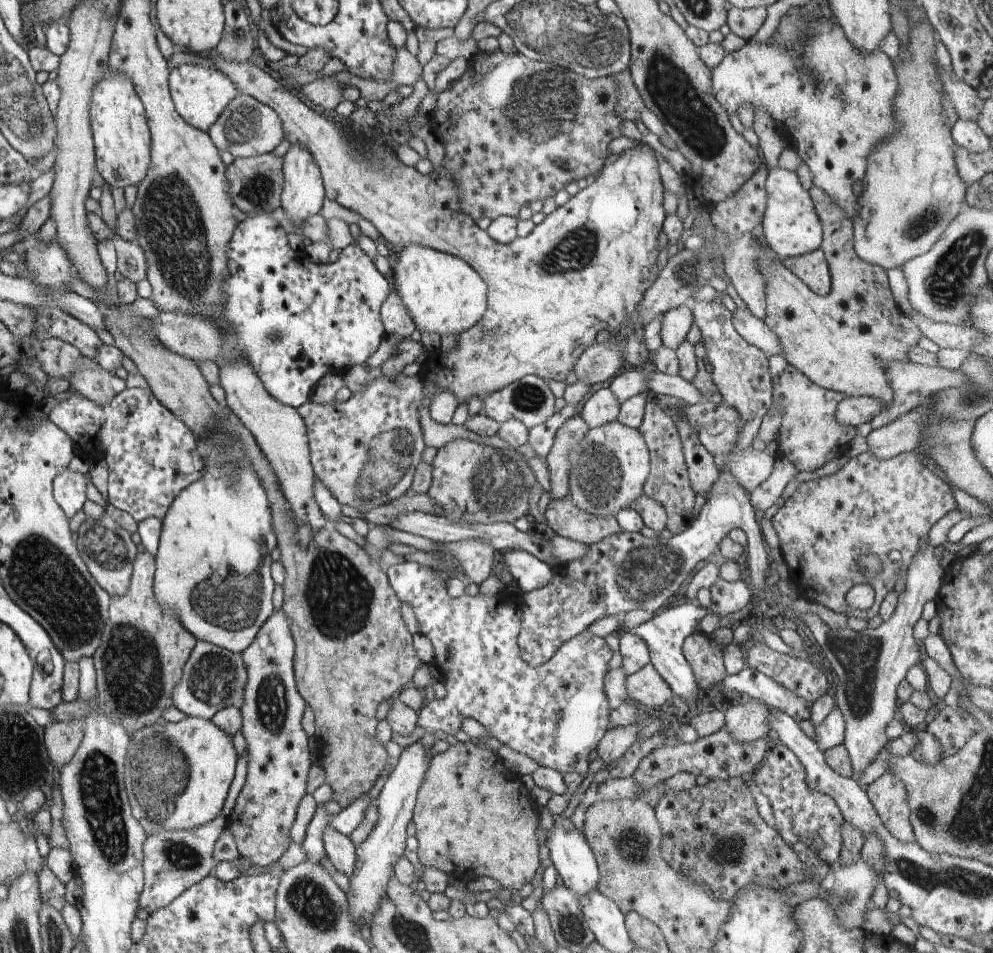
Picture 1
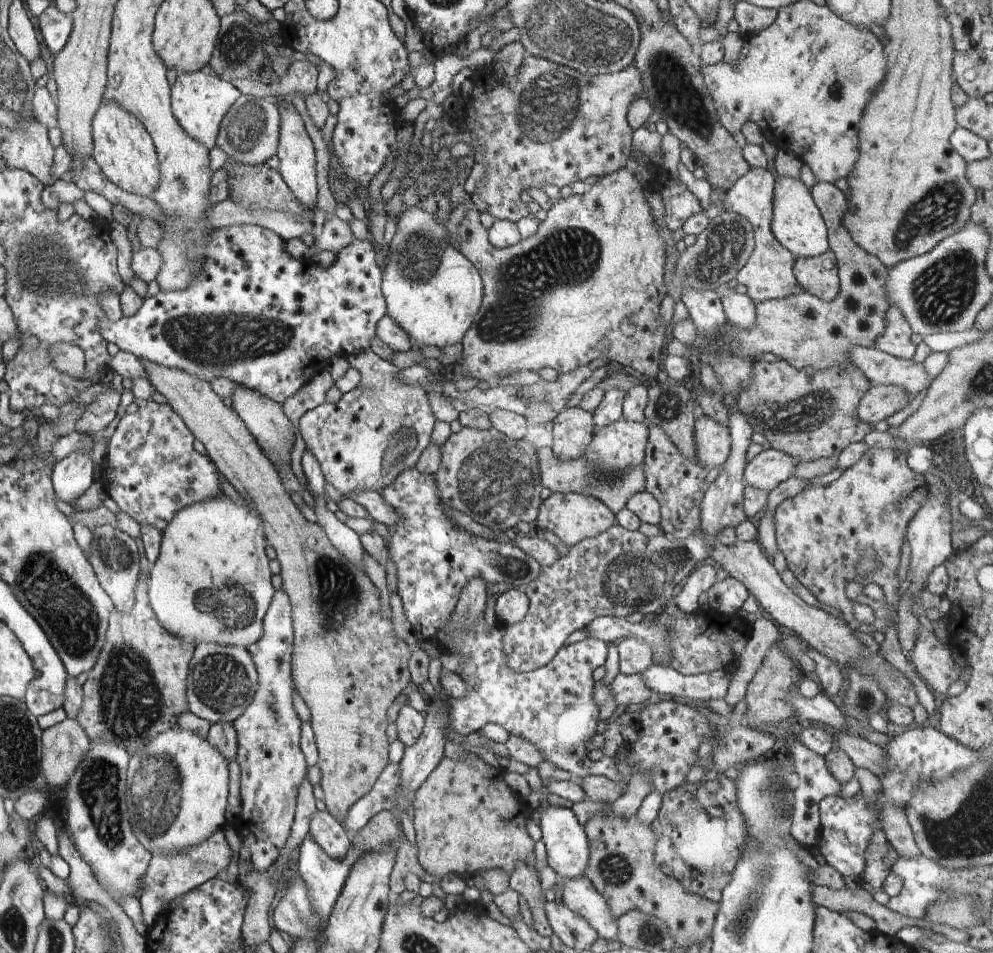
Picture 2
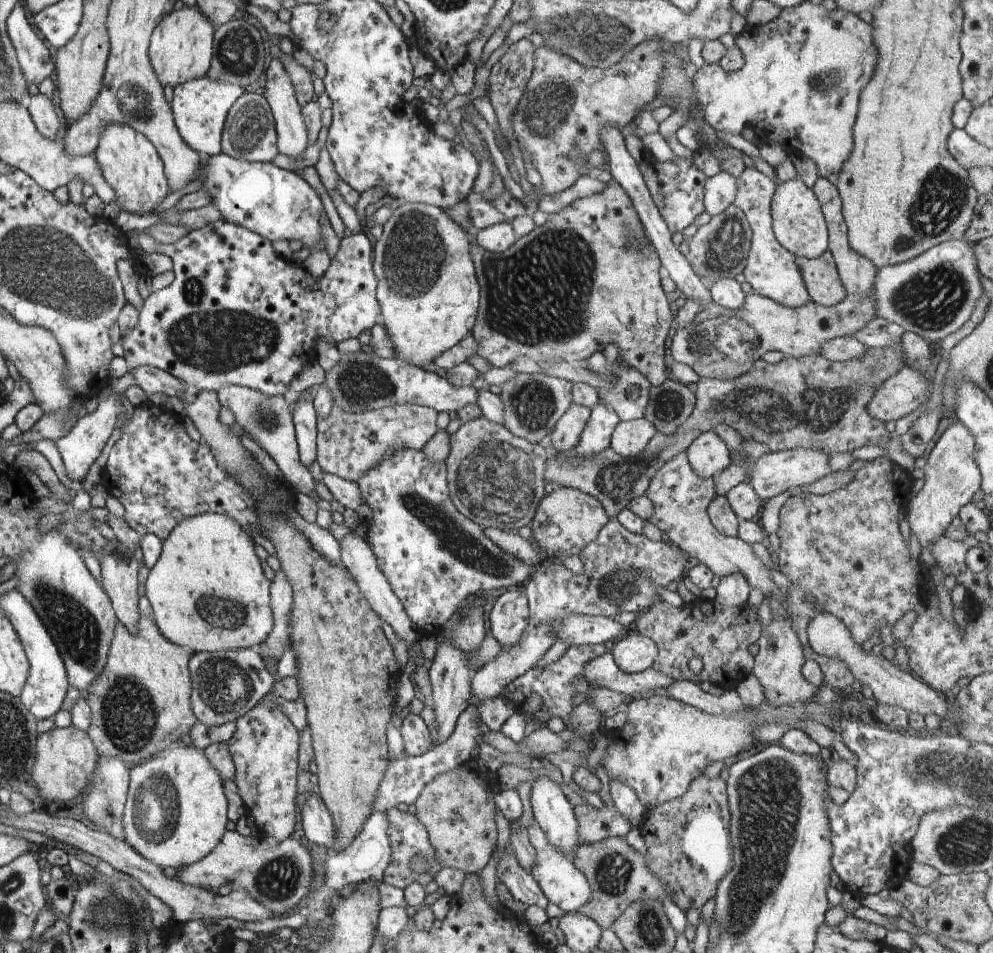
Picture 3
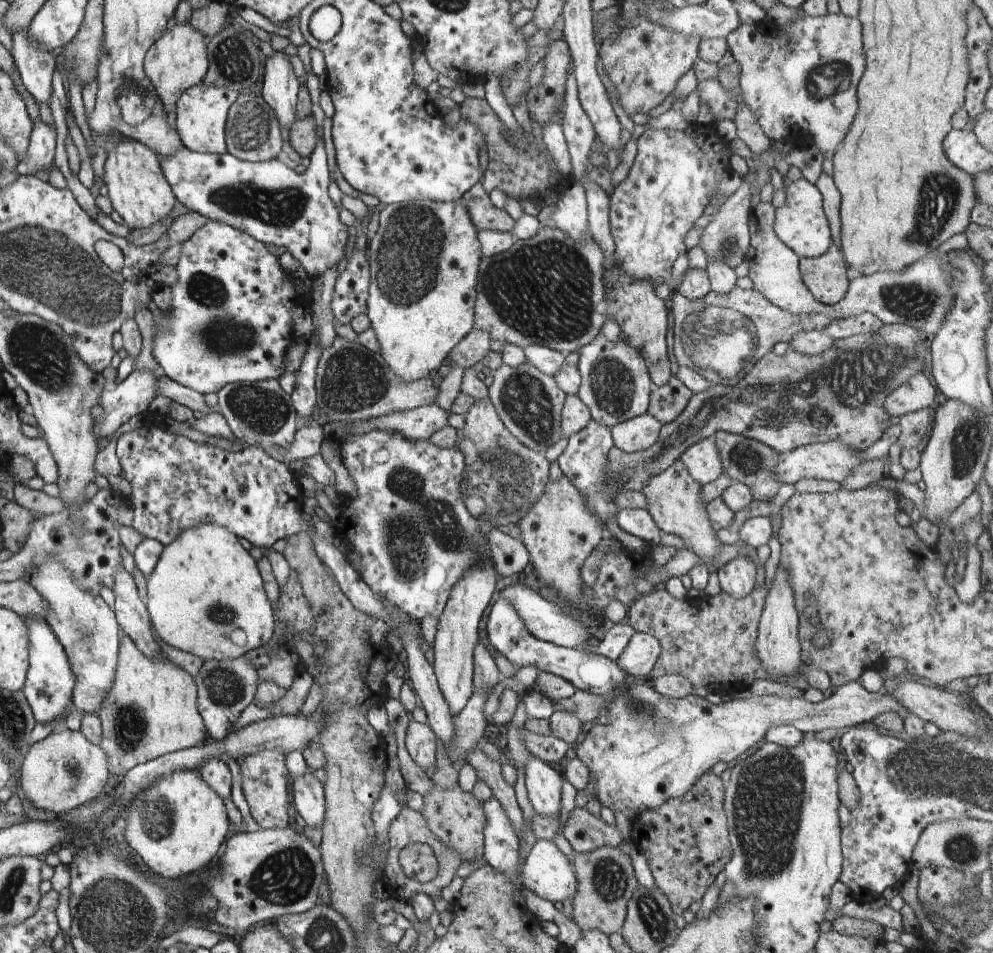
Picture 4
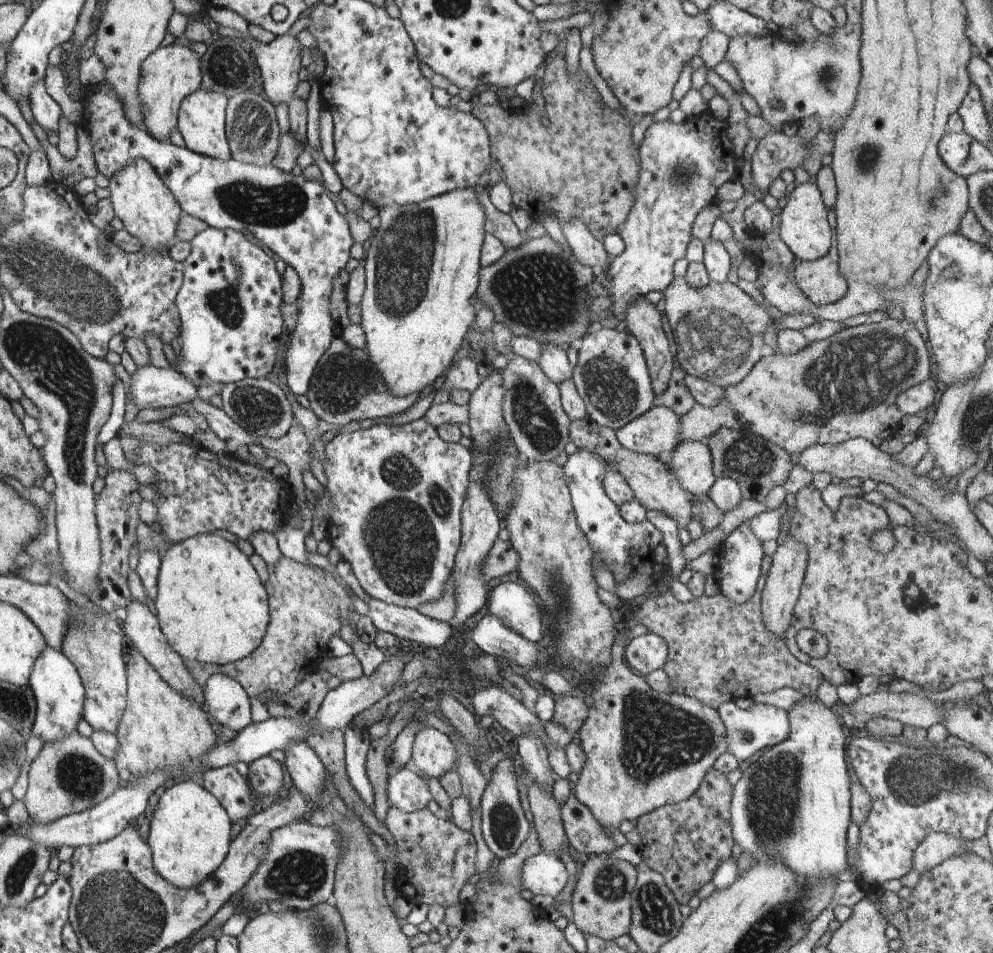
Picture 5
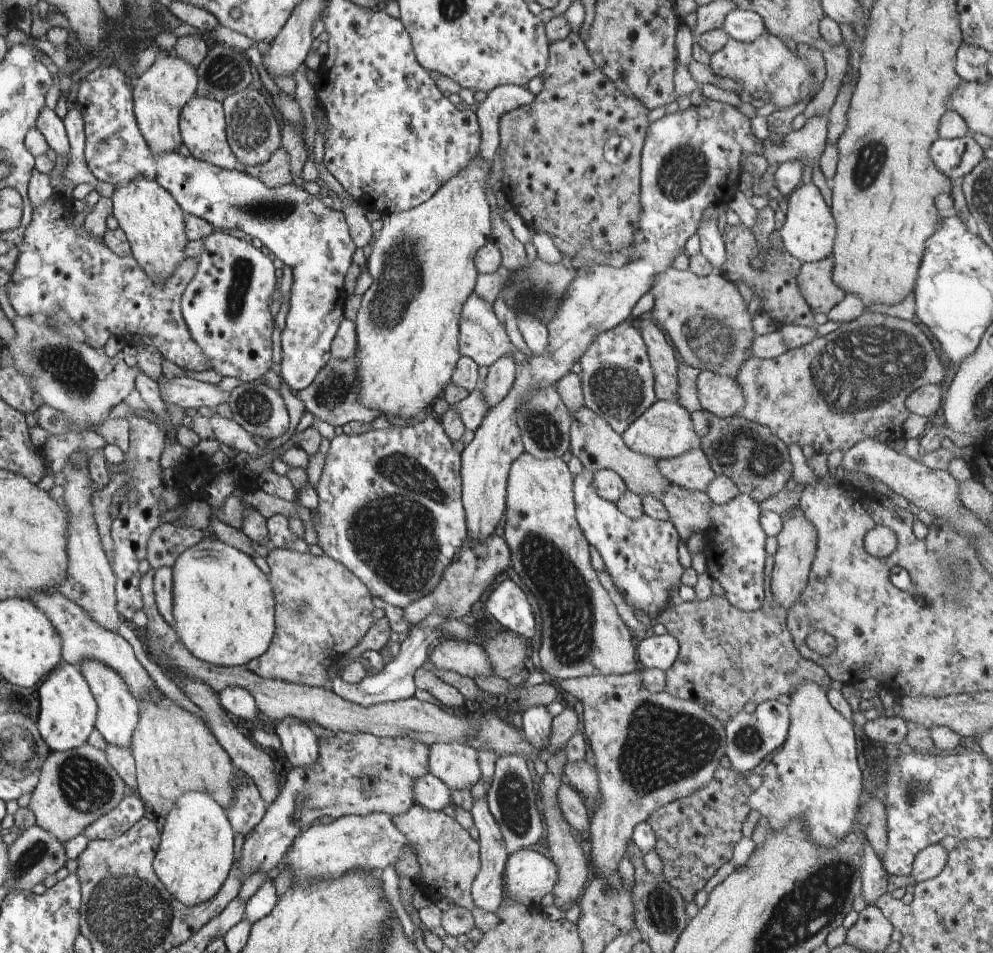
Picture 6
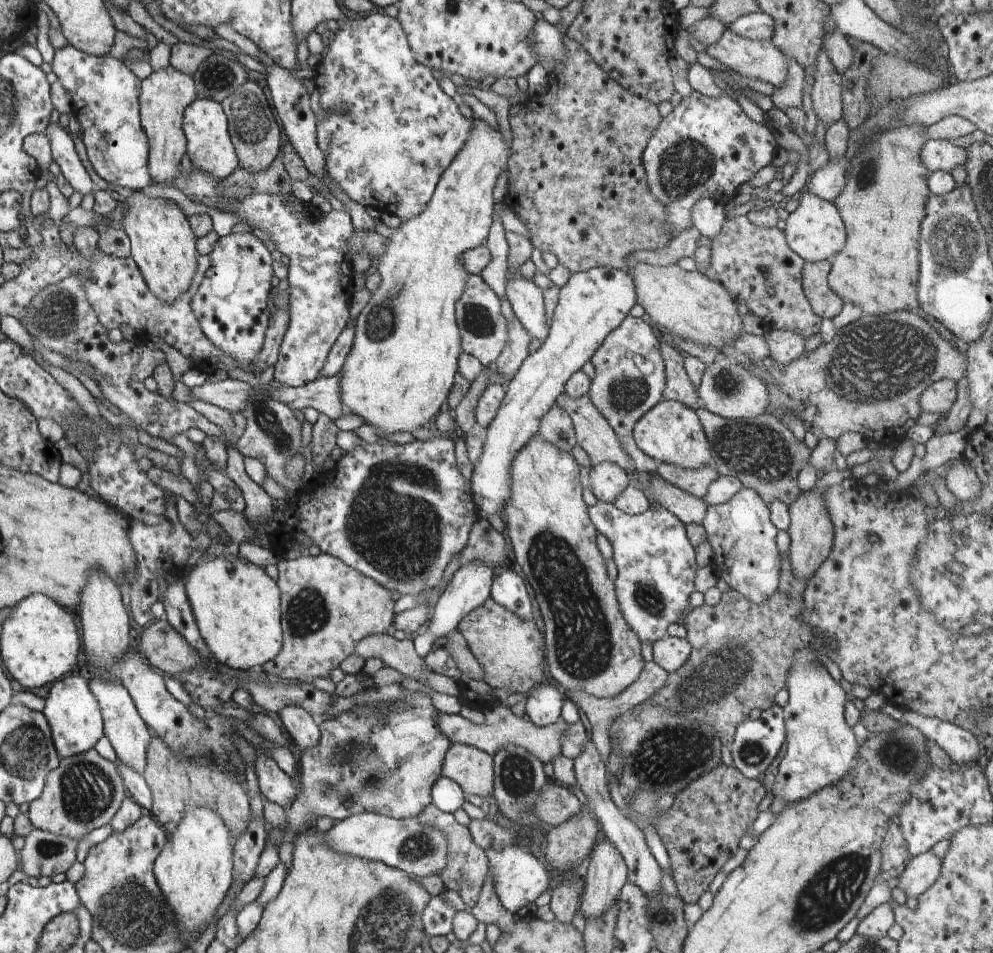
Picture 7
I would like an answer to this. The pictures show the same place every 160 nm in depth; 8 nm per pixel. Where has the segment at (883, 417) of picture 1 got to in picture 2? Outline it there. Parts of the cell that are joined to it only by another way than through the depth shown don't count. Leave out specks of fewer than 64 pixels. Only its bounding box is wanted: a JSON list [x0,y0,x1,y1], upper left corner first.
[848,346,933,400]

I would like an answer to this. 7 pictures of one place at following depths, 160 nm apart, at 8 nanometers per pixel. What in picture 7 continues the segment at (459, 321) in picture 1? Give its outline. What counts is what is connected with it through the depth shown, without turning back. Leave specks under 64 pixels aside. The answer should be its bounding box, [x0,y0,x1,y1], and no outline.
[339,117,511,436]

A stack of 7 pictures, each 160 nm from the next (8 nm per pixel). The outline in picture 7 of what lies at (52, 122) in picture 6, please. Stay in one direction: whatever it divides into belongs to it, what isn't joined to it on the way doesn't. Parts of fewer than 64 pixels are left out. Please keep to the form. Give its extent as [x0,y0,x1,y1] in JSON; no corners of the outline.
[44,123,92,196]

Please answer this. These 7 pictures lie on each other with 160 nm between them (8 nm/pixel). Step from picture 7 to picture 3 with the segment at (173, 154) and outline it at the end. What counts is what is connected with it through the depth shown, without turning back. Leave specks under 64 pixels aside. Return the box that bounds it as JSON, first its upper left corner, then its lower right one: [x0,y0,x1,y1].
[150,6,216,87]

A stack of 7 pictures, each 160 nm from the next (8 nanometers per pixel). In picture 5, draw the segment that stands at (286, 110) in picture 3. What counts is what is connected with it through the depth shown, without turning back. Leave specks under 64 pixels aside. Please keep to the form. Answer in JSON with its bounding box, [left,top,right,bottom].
[246,34,302,104]

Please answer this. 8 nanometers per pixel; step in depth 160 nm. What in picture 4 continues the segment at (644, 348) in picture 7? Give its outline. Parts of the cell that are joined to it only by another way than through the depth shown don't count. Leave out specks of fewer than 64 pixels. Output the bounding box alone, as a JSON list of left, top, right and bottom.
[577,334,653,428]

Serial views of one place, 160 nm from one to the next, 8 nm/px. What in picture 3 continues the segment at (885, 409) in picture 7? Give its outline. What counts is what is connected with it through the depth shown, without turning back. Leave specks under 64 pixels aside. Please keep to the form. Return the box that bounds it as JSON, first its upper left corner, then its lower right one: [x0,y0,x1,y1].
[545,343,905,519]

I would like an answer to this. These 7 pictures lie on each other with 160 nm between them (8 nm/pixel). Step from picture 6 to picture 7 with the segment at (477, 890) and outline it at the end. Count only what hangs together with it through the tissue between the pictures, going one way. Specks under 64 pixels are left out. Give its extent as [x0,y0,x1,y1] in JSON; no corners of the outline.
[469,874,519,933]

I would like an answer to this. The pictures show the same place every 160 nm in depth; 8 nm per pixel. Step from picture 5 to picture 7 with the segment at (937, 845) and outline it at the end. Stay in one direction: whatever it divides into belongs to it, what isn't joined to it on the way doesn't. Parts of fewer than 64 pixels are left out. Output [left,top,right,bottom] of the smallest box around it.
[897,850,941,898]

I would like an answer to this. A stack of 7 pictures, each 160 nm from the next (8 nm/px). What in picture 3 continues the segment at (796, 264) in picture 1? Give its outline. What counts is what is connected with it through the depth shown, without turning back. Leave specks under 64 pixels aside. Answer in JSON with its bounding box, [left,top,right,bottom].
[795,250,847,307]

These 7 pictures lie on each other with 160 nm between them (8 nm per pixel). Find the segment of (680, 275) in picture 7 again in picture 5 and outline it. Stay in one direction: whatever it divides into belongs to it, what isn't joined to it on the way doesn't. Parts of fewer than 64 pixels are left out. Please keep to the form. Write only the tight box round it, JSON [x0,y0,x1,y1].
[664,276,773,389]

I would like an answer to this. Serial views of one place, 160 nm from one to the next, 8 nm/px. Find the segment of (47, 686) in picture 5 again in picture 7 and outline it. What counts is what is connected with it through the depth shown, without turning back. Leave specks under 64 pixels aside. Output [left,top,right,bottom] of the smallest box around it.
[43,673,104,758]

